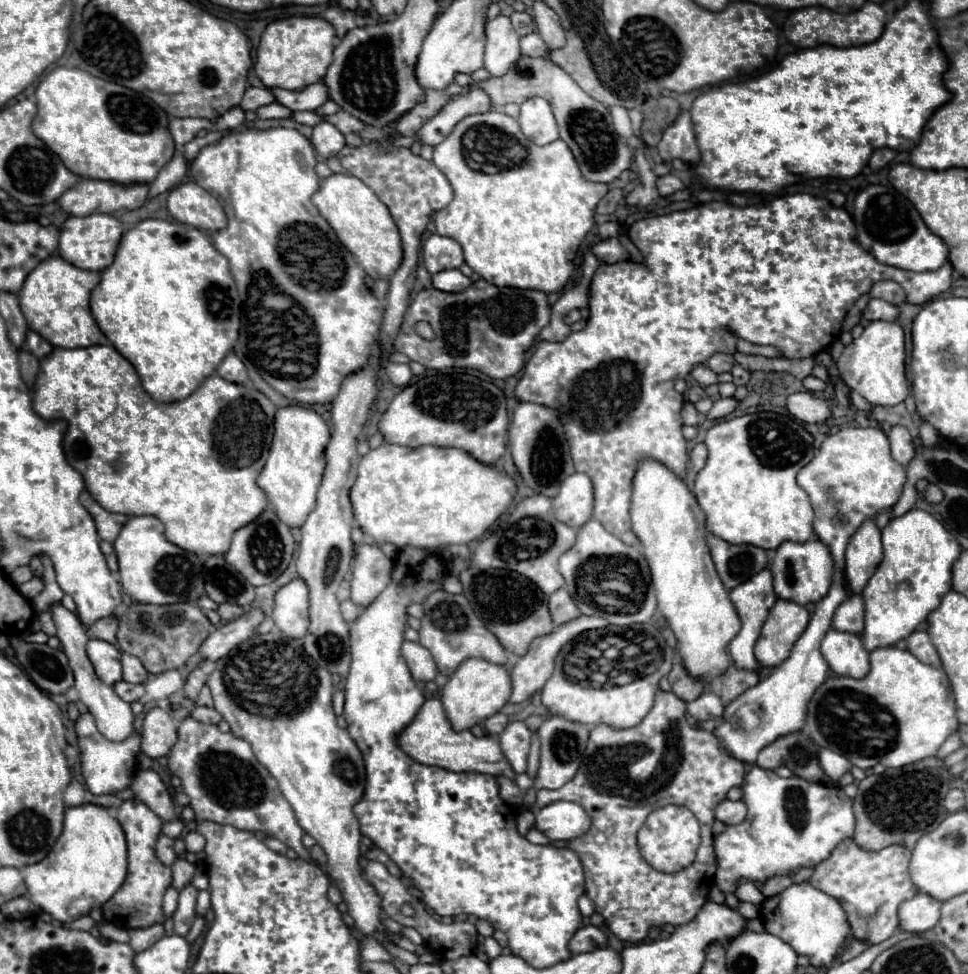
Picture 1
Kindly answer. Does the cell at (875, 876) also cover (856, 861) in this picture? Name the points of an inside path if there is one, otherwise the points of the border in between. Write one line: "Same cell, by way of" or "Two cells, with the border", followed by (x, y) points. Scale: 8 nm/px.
Same cell, by way of (865, 872)

